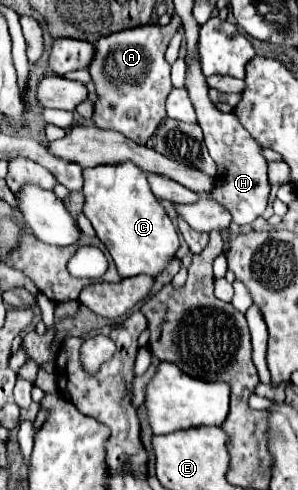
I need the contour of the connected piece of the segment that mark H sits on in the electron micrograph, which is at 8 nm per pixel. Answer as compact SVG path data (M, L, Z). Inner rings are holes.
M194 57L188 77L186 77L186 87L188 95L192 99L192 105L198 115L198 125L204 131L204 141L210 151L210 157L218 165L216 173L216 185L210 193L210 197L218 203L222 203L236 225L246 225L252 223L256 217L260 217L268 205L268 195L270 195L270 183L266 175L266 159L260 153L260 145L254 141L254 137L248 133L248 129L240 123L240 119L234 113L222 113L208 97L208 85L206 77L200 71L198 57Z

